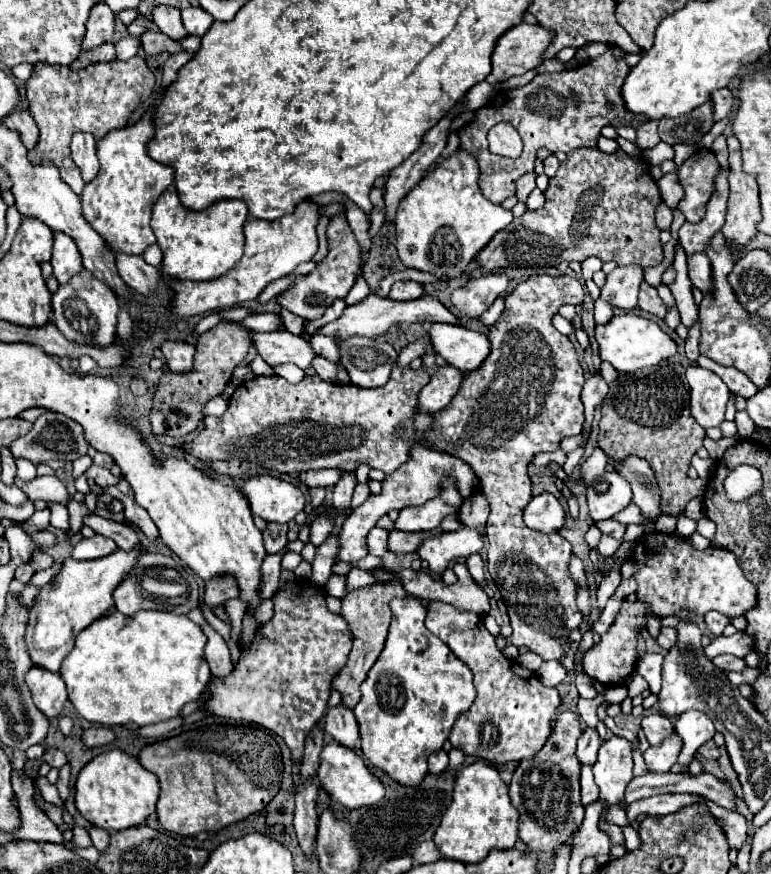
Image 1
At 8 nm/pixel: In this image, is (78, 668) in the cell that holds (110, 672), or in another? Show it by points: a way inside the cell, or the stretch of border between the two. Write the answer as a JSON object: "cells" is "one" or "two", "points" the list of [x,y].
{"cells":"one","points":[[94,666]]}

